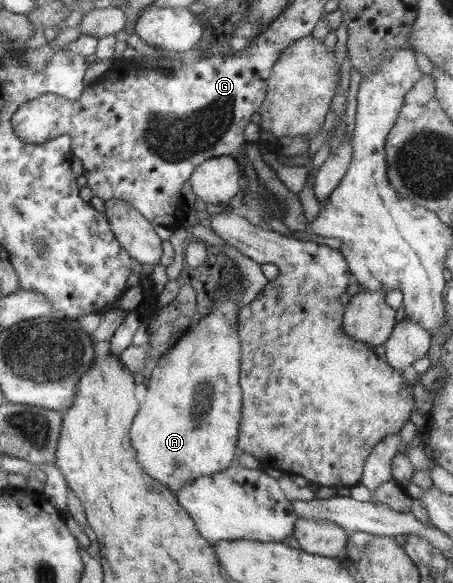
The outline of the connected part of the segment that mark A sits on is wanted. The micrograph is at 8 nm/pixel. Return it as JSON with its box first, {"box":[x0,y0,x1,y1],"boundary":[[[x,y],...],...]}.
{"box":[130,271,243,493],"boundary":[[[237,271],[226,299],[222,299],[208,315],[192,323],[190,329],[176,341],[176,345],[162,355],[148,382],[144,403],[130,428],[130,441],[142,471],[154,477],[158,483],[162,481],[162,485],[174,493],[198,477],[212,476],[213,473],[232,467],[235,465],[233,460],[239,454],[237,445],[243,393],[240,387],[242,343],[238,337],[240,307],[237,303],[243,290],[241,281],[241,273]]]}

